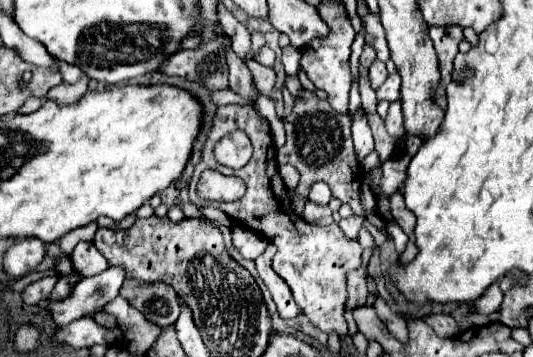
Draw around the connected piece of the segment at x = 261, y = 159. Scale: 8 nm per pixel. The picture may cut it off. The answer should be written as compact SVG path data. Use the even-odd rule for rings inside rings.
M231 104L231 106L223 106L217 110L217 116L213 120L213 130L205 142L205 148L203 148L203 160L195 166L193 180L189 184L189 198L197 206L211 204L211 206L223 210L225 214L235 216L235 220L239 224L243 224L243 226L259 232L267 240L275 242L279 252L273 258L273 268L283 280L287 280L295 302L299 304L299 308L303 308L303 314L311 320L313 326L321 328L323 332L337 332L341 338L347 336L347 322L343 318L345 300L347 300L345 280L347 280L347 274L351 270L355 270L363 264L361 262L363 248L361 248L359 240L347 238L337 224L311 226L311 224L303 222L299 216L295 216L295 212L291 208L291 200L289 200L287 190L285 190L285 184L279 176L277 162L275 162L275 146L273 146L271 130L267 126L267 120L263 120L251 106ZM231 130L245 130L245 134L249 136L253 150L255 150L249 164L245 168L239 168L239 170L233 170L233 168L219 164L213 156L213 146L219 142L219 136L225 136ZM207 168L219 170L227 176L239 176L247 184L245 196L237 202L231 202L231 204L201 200L197 196L197 182L201 178L201 172Z

